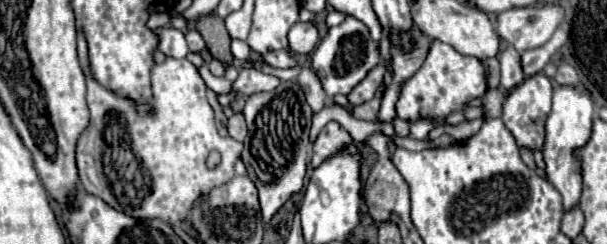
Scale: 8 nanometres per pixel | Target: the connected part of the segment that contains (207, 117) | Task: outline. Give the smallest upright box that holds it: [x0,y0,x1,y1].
[77,32,241,224]

